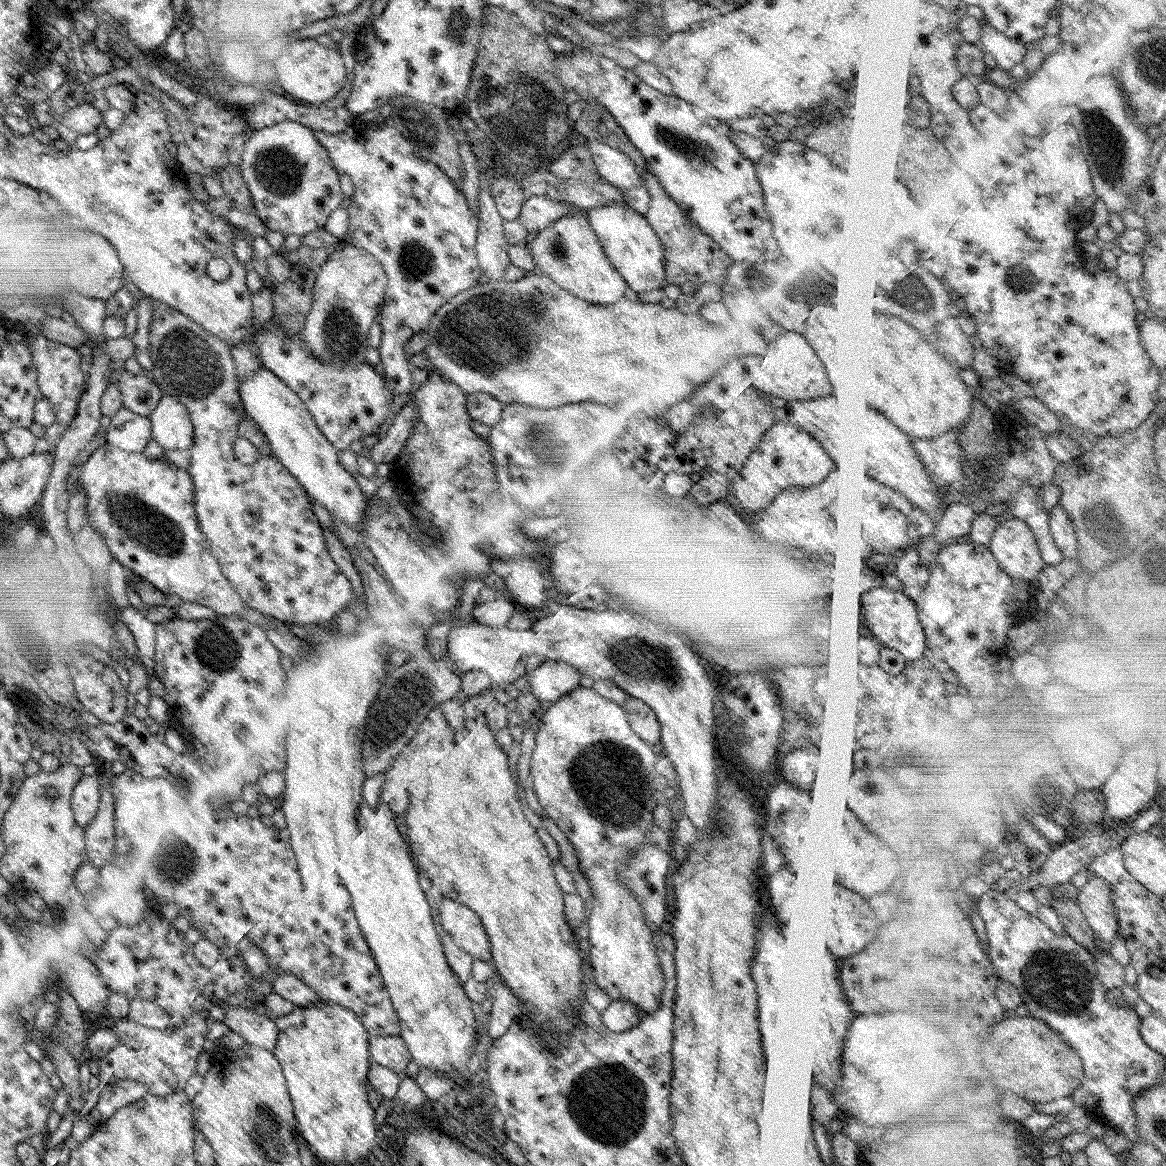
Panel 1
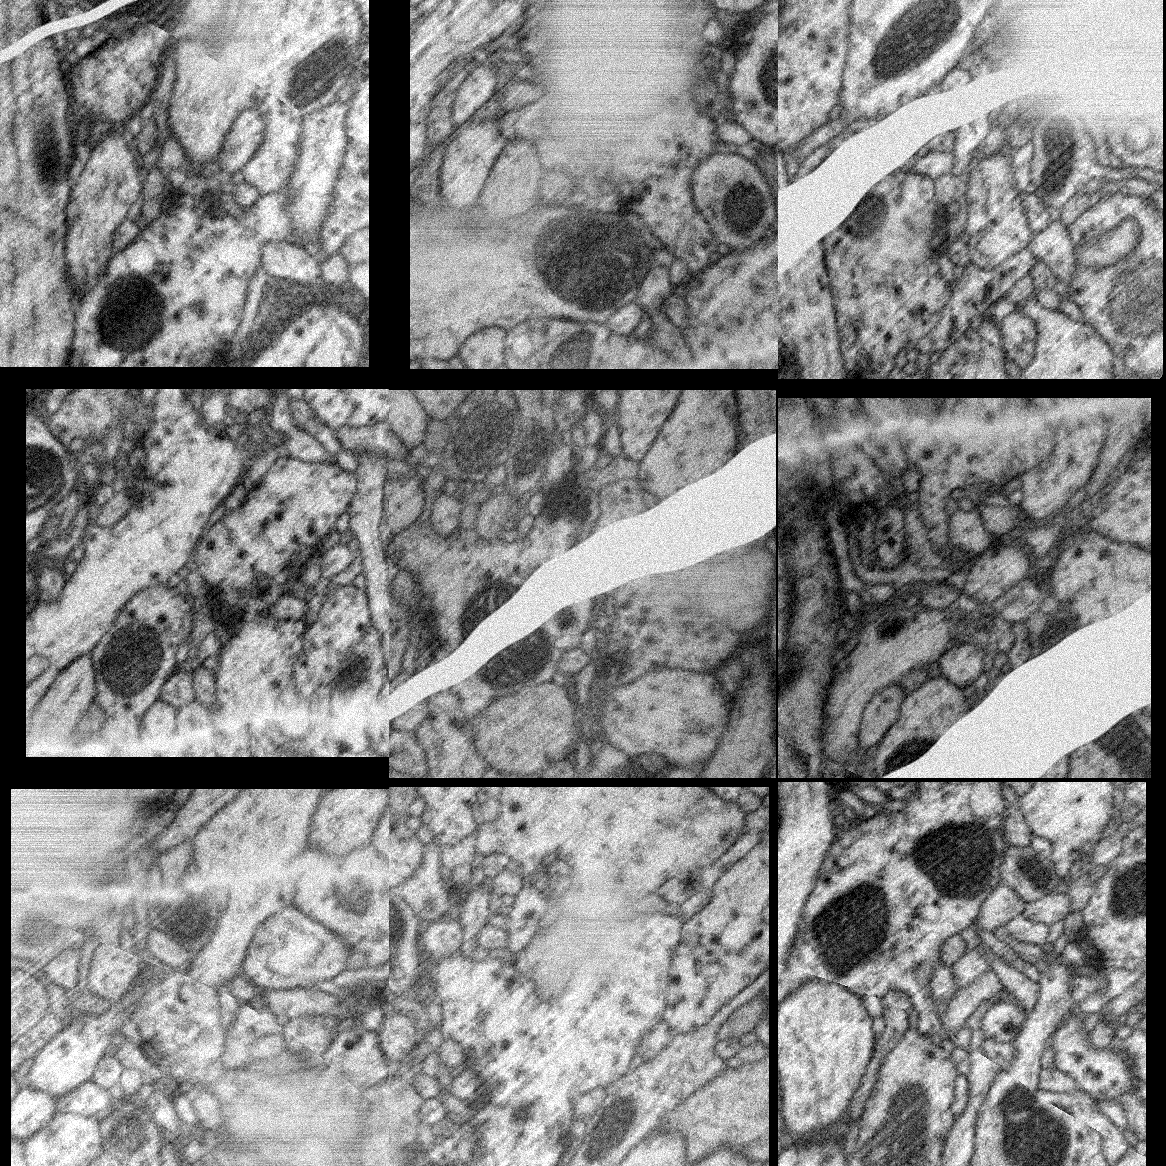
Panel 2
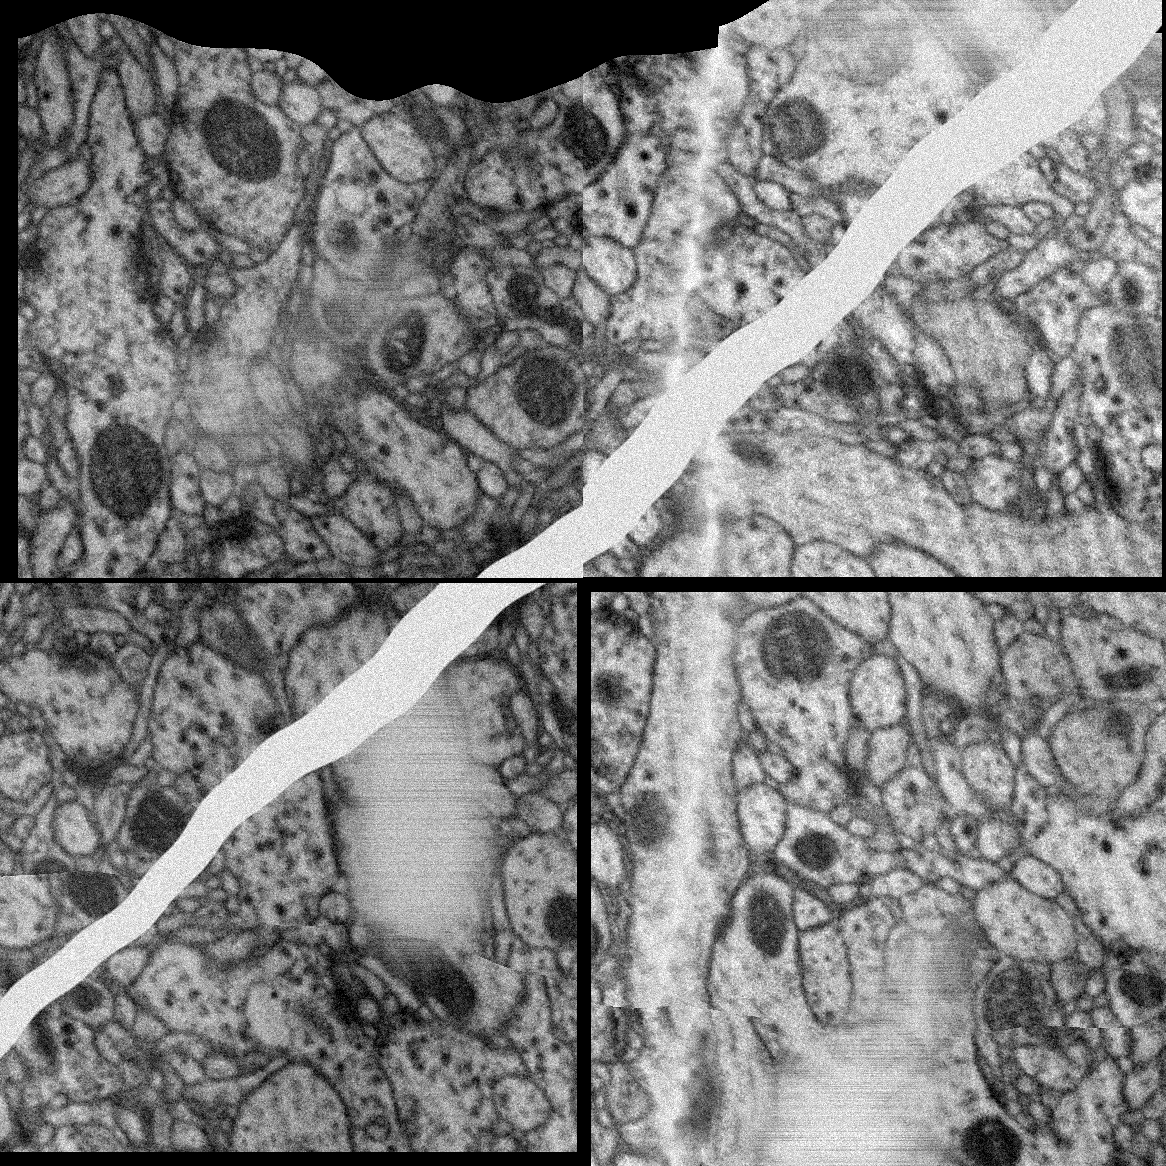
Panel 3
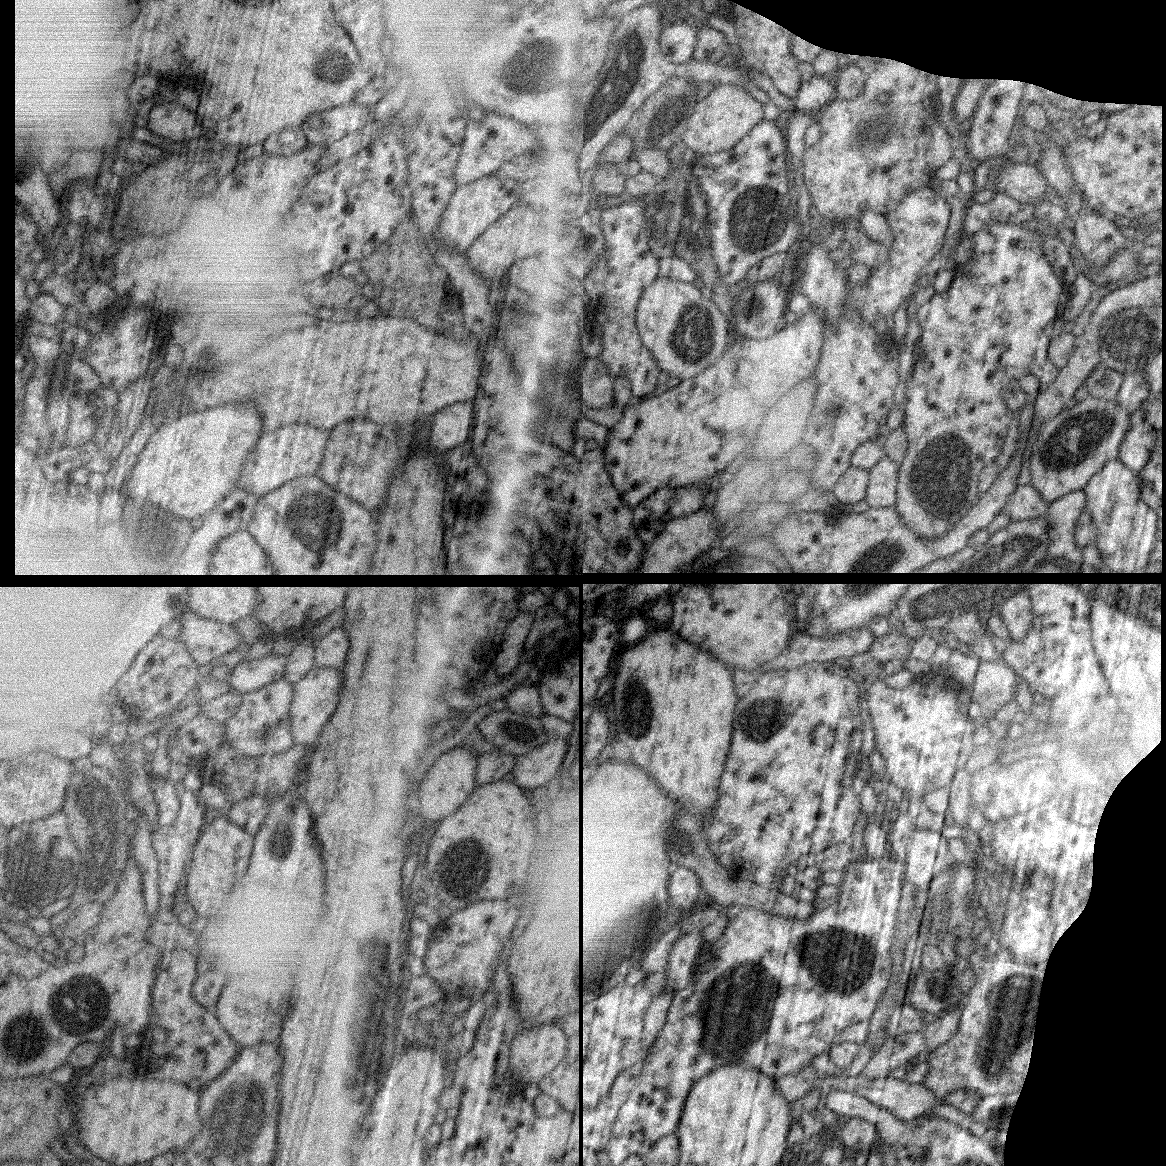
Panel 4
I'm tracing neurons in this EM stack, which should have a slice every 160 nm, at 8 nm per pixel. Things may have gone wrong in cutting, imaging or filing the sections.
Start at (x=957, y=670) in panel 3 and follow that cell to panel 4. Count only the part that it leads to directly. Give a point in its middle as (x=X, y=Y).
(x=189, y=465)

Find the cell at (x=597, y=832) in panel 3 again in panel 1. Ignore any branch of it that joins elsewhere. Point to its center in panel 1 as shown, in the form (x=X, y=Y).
(x=642, y=719)

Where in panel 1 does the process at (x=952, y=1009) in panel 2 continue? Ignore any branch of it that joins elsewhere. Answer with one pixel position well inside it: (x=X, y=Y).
(x=255, y=1027)

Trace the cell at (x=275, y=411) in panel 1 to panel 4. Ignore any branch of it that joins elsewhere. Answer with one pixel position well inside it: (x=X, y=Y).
(x=782, y=427)

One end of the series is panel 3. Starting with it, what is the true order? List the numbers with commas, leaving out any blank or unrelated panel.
3, 4, 2, 1

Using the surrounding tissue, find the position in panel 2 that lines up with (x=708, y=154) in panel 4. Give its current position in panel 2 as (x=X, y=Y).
(x=728, y=15)

